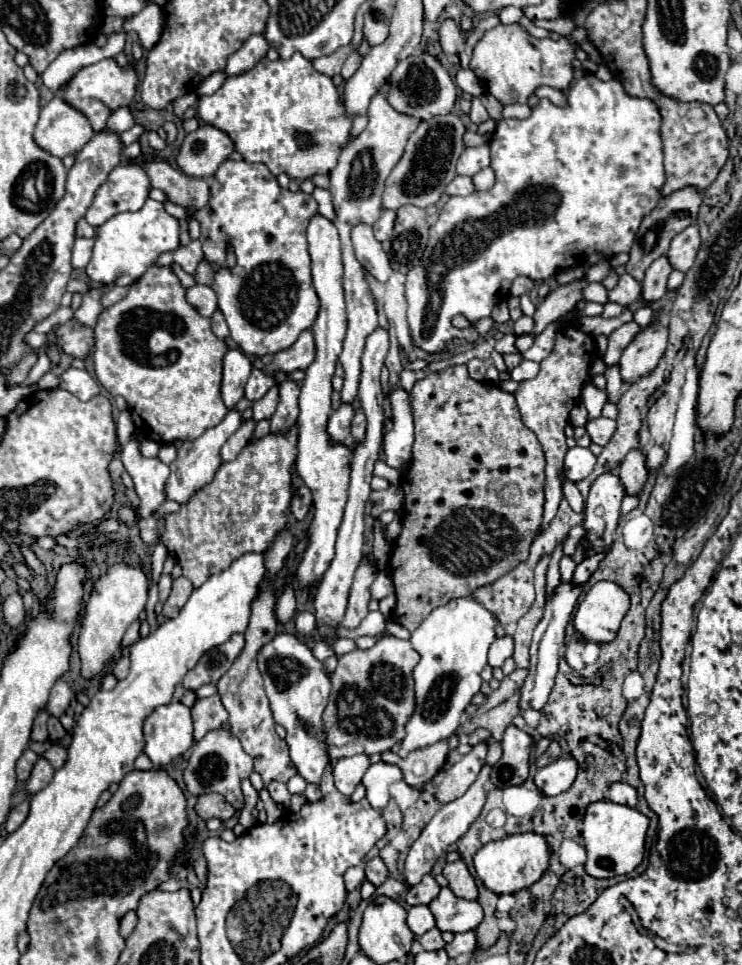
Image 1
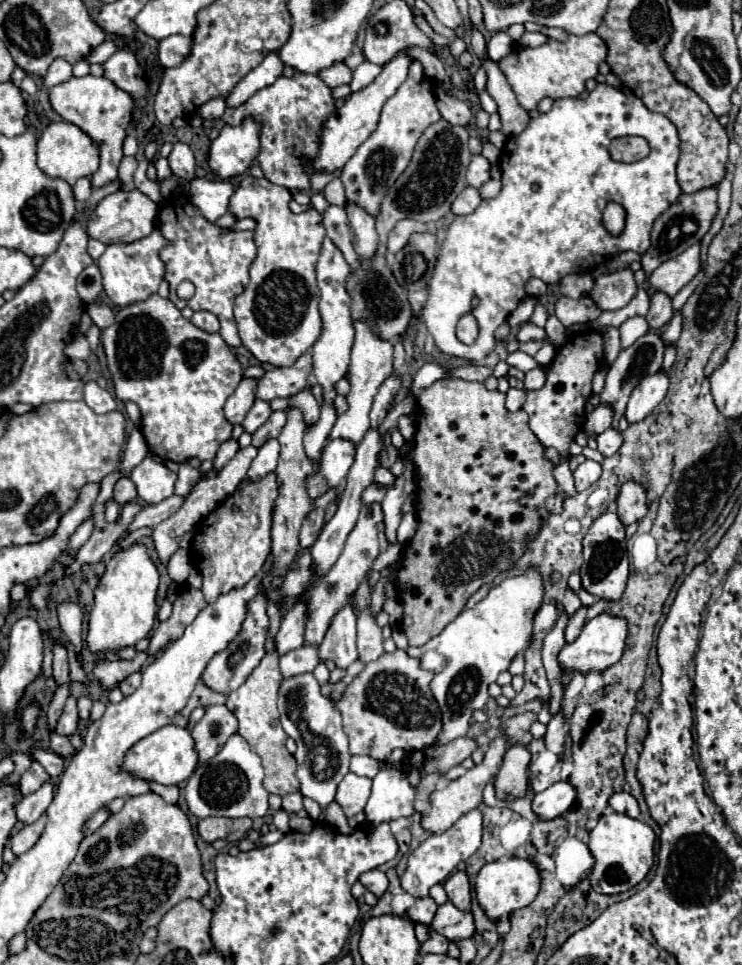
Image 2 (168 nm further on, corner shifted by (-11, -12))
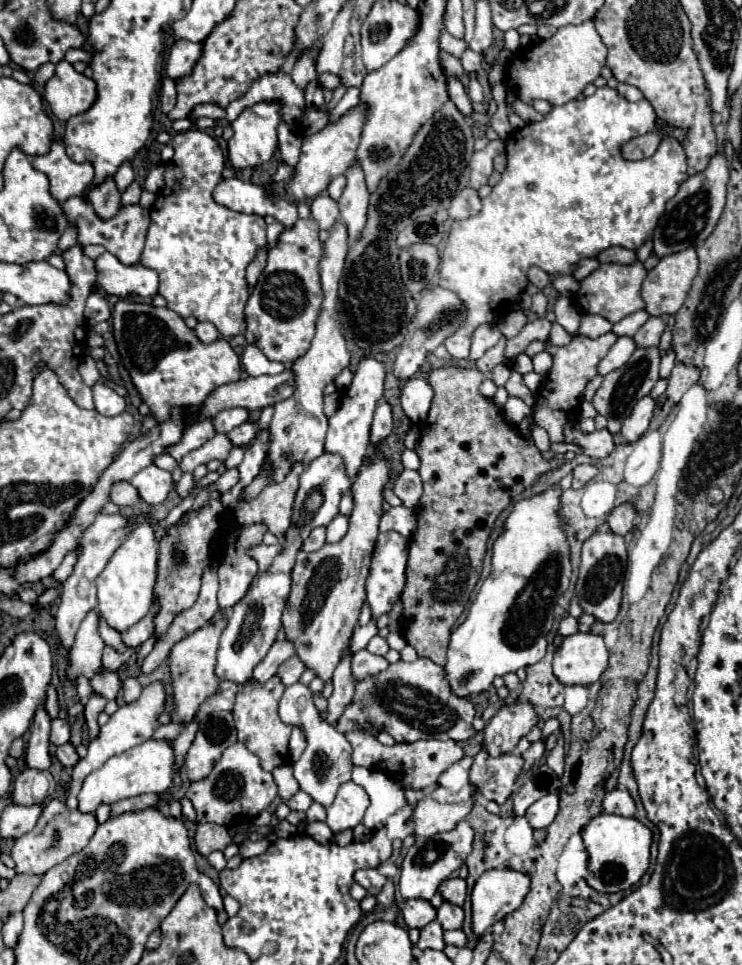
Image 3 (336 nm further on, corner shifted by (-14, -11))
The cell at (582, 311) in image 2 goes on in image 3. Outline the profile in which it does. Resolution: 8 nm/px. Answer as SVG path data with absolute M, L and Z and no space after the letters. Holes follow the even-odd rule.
M559 298L555 304L555 322L561 324L571 336L575 336L579 332L579 320L581 320L581 312L575 308L575 304L569 298Z

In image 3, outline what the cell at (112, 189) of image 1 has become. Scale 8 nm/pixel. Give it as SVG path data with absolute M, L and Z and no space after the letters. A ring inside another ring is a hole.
M77 196L71 198L67 202L61 204L69 226L77 228L77 242L81 246L87 244L101 244L105 246L107 252L111 252L115 258L119 258L123 264L137 264L143 252L143 244L145 244L145 234L149 228L149 210L141 208L139 204L133 206L121 206L121 210L117 212L117 216L113 216L111 220L101 220L95 210L91 208L91 202L85 196Z

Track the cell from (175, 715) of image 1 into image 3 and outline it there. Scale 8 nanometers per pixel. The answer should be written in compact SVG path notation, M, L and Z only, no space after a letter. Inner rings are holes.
M147 740L123 754L109 758L101 768L93 770L81 784L77 794L79 812L95 812L99 804L113 804L123 798L155 792L161 794L171 786L173 770L173 744L169 740Z

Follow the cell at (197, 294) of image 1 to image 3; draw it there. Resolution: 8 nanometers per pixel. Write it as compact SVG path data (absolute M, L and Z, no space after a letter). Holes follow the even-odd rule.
M199 322L197 328L195 328L195 336L203 344L211 344L211 342L215 342L219 338L219 332L217 332L217 328L211 322Z

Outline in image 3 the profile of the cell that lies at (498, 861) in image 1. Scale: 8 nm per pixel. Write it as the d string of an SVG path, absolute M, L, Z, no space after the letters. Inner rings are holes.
M497 868L497 870L487 870L473 886L471 892L471 908L473 908L473 934L481 936L487 932L495 922L503 920L507 914L517 910L523 902L523 898L529 892L529 876L509 870L509 868Z

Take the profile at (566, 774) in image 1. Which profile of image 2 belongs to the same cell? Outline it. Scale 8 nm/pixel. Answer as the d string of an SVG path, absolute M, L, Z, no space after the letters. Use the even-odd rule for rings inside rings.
M558 781L544 793L538 793L532 801L532 809L540 819L554 819L560 813L572 809L576 801L576 787L570 781Z

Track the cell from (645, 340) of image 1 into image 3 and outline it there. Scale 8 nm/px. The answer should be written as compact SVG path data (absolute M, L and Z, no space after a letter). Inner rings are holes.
M645 396L643 400L635 404L633 412L625 418L623 428L621 428L623 442L635 442L647 432L649 420L653 416L653 408L655 408L655 400L651 396Z

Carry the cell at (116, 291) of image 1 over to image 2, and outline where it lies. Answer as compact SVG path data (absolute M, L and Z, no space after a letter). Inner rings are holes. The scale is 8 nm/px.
M90 303L90 305L86 305L86 313L92 317L92 321L94 321L100 329L106 329L106 327L112 325L112 321L116 319L114 311L112 311L106 303Z

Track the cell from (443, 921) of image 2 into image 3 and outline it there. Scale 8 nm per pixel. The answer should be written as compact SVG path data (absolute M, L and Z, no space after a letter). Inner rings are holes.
M443 902L437 908L437 920L443 926L443 930L453 930L453 928L461 928L463 924L463 910L455 904Z

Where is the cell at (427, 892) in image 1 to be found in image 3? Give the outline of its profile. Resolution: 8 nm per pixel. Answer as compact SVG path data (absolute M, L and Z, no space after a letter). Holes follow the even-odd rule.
M407 900L401 914L407 928L423 928L437 918L437 910L427 900Z

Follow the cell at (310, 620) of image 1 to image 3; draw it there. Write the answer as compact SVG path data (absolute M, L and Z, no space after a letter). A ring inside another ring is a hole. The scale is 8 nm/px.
M291 656L289 660L285 660L285 662L279 666L277 676L281 678L281 682L283 682L285 686L291 686L291 684L295 684L295 682L301 678L303 670L305 670L303 662L301 662L297 656Z

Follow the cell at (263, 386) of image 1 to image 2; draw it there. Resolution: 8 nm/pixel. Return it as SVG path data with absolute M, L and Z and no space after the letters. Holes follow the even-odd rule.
M256 399L256 401L254 401L254 405L252 405L252 409L248 411L246 419L242 421L244 431L254 433L254 431L256 431L260 425L264 425L264 423L268 421L270 413L272 413L270 403L268 403L268 401L260 401L260 399Z

